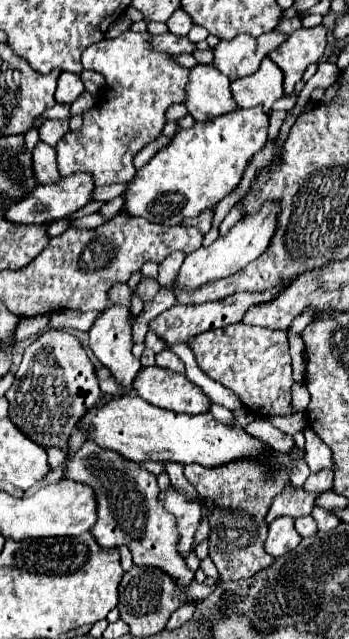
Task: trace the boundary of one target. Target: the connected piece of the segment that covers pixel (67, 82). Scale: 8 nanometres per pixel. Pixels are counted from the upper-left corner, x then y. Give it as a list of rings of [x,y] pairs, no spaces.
[[[61,72],[59,82],[57,82],[57,92],[55,92],[55,100],[57,102],[65,102],[71,104],[81,92],[83,92],[83,80],[79,74],[71,74],[71,72]]]

